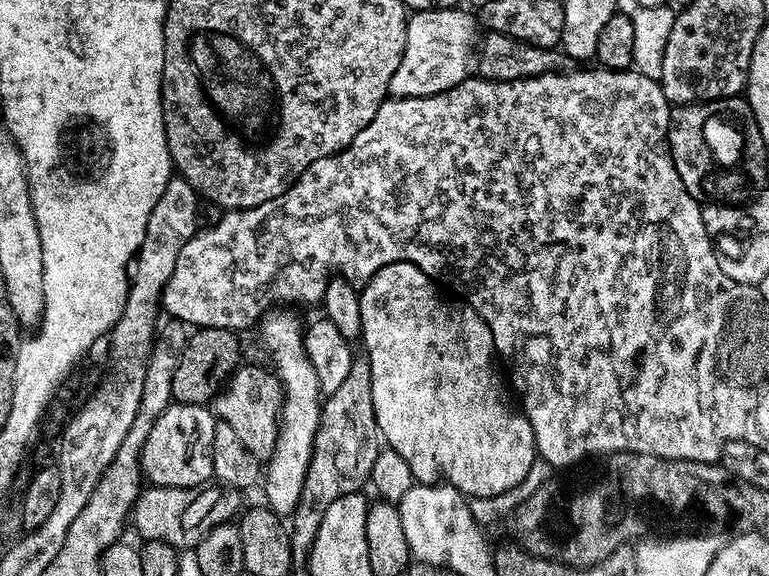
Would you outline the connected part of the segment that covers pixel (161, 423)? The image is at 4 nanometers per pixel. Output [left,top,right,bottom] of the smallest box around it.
[140,402,217,489]

